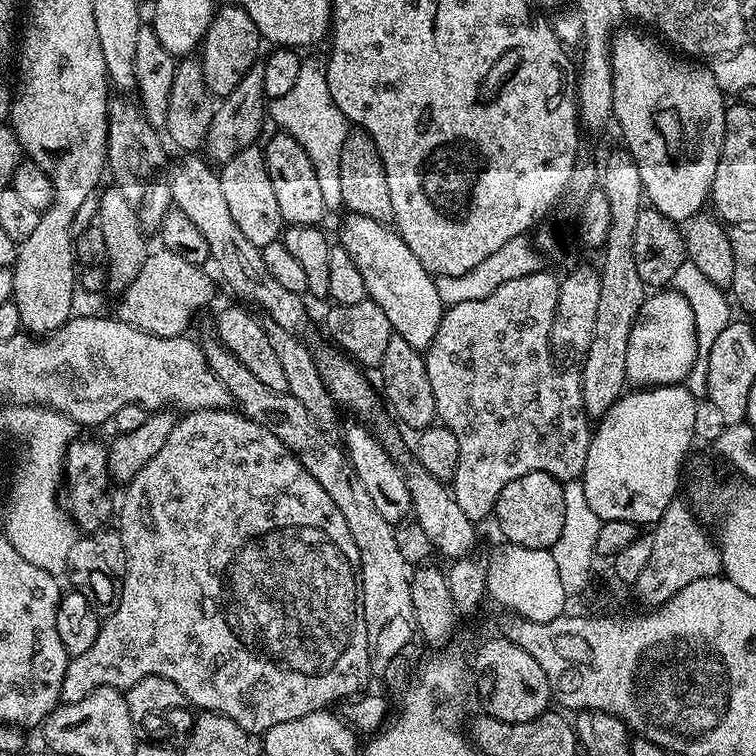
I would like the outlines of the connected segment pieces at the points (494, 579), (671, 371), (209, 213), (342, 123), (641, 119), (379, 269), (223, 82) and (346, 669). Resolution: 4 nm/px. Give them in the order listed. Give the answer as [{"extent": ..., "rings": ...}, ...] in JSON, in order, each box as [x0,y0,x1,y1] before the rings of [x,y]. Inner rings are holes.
[{"extent":[486,542,566,622],"rings":[[[507,542],[501,543],[501,548],[492,552],[492,557],[487,557],[486,567],[488,570],[487,595],[496,604],[509,608],[509,613],[526,618],[530,622],[550,622],[554,618],[565,615],[566,597],[562,590],[562,581],[558,575],[558,566],[554,562],[551,551],[547,548],[542,550],[530,550],[526,546],[518,546]]]},{"extent":[626,290,698,386],"rings":[[[656,290],[645,299],[626,346],[626,374],[632,386],[684,384],[698,356],[694,312],[675,290]]]},{"extent":[166,154,304,330],"rings":[[[184,154],[176,165],[171,165],[172,173],[166,179],[170,186],[173,205],[206,237],[206,246],[210,246],[210,260],[220,271],[222,279],[228,283],[230,291],[244,300],[253,300],[265,313],[267,319],[278,322],[278,326],[300,330],[304,324],[304,304],[301,293],[286,290],[264,261],[264,253],[238,226],[230,214],[230,206],[226,206],[226,197],[222,191],[222,182],[217,169],[203,155]]]},{"extent":[266,55,350,210],"rings":[[[305,55],[300,62],[298,79],[294,81],[294,87],[282,94],[282,98],[271,101],[267,105],[266,112],[277,125],[279,131],[286,132],[294,137],[298,144],[306,150],[306,156],[313,160],[314,174],[318,174],[318,183],[322,189],[322,198],[326,201],[329,210],[344,208],[342,202],[342,174],[340,163],[342,162],[342,146],[346,142],[350,125],[347,118],[334,106],[334,98],[330,98],[330,86],[326,82],[328,73],[328,61],[323,55]],[[319,156],[332,156],[332,160],[319,160]]]},{"extent":[612,26,726,222],"rings":[[[624,26],[612,38],[614,124],[620,127],[620,132],[624,135],[623,147],[634,158],[638,174],[642,174],[647,203],[657,208],[666,218],[687,222],[703,209],[700,208],[703,204],[709,203],[712,195],[714,170],[718,170],[718,158],[722,154],[726,130],[726,93],[715,81],[711,67],[703,68],[700,65],[703,63],[693,62],[677,54],[655,35],[644,32],[635,32],[634,29]]]},{"extent":[338,212,446,349],"rings":[[[357,212],[345,217],[338,244],[357,263],[366,282],[368,299],[382,306],[395,335],[406,338],[410,346],[428,349],[430,342],[434,342],[434,334],[438,334],[438,322],[442,322],[446,307],[442,298],[438,298],[438,286],[432,273],[424,269],[414,254],[410,254],[410,246],[406,246],[395,227]]]},{"extent":[198,2,262,98],"rings":[[[232,2],[225,8],[217,7],[198,52],[208,91],[217,97],[226,98],[230,90],[234,90],[234,86],[242,82],[246,70],[250,70],[257,63],[261,55],[260,44],[262,45],[262,37],[258,26],[254,26],[254,18],[250,18],[250,14],[246,14],[246,10],[239,3]]]},{"extent":[60,407,370,734],"rings":[[[231,407],[188,412],[177,419],[174,430],[170,430],[170,438],[166,438],[166,446],[162,446],[162,450],[158,450],[158,454],[154,454],[154,458],[150,458],[150,462],[146,462],[146,466],[142,466],[142,470],[138,470],[138,474],[134,474],[134,478],[126,485],[123,492],[124,501],[121,504],[119,501],[118,504],[118,520],[120,516],[120,544],[124,547],[124,580],[122,576],[122,583],[118,588],[118,599],[109,611],[113,612],[108,617],[106,615],[103,617],[98,630],[98,638],[94,638],[94,646],[90,646],[90,650],[86,650],[86,654],[78,654],[68,661],[60,691],[63,703],[78,702],[81,698],[86,698],[86,694],[99,688],[127,690],[138,682],[142,682],[142,678],[161,676],[162,678],[170,678],[170,682],[174,682],[174,686],[178,686],[178,690],[182,690],[182,694],[193,709],[196,707],[196,710],[217,712],[234,722],[238,722],[238,726],[242,726],[242,730],[246,733],[263,734],[266,730],[270,730],[270,726],[278,726],[278,722],[294,722],[294,718],[302,718],[311,712],[331,709],[333,706],[339,705],[340,701],[365,691],[364,683],[370,680],[370,669],[368,666],[368,635],[366,634],[366,622],[360,597],[358,546],[354,546],[354,538],[350,538],[350,526],[346,526],[346,518],[342,518],[342,510],[338,510],[338,506],[334,506],[334,498],[330,498],[330,494],[326,494],[326,490],[322,490],[322,486],[318,486],[318,482],[314,482],[314,478],[310,478],[310,474],[300,465],[298,458],[294,458],[292,451],[278,438],[274,438],[274,434],[270,434],[270,430],[258,426],[258,422],[247,420],[243,412],[233,410]]]}]

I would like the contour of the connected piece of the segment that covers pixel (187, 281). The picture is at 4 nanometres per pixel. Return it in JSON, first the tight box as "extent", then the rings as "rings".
{"extent":[118,247,212,338],"rings":[[[163,247],[149,251],[138,278],[118,296],[119,319],[162,338],[185,335],[192,319],[212,300],[212,280],[204,271],[201,265],[186,262]]]}

